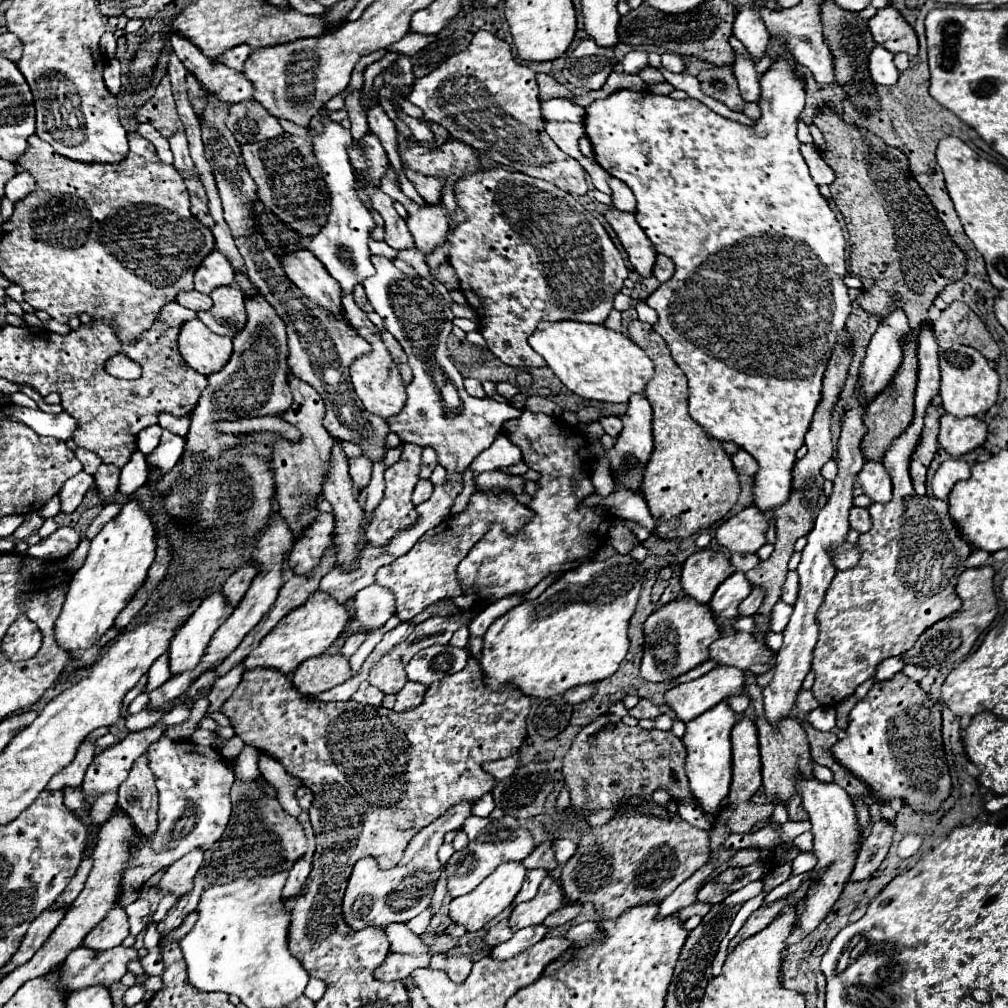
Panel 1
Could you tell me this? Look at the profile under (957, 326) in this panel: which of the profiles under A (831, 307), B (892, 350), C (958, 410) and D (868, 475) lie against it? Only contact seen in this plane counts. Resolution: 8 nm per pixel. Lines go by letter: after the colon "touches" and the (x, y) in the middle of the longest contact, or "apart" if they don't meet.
A: apart
B: apart
C: touches (971, 347)
D: apart

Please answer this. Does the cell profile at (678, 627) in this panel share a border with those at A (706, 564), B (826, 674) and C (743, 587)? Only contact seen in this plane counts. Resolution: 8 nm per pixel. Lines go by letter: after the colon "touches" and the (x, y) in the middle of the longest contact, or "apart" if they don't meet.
A: touches (697, 601)
B: apart
C: touches (716, 619)

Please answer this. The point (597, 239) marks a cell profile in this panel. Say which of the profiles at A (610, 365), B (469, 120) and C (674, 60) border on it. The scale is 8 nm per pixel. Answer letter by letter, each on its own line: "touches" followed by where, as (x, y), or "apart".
A: touches (554, 320)
B: touches (541, 179)
C: apart

